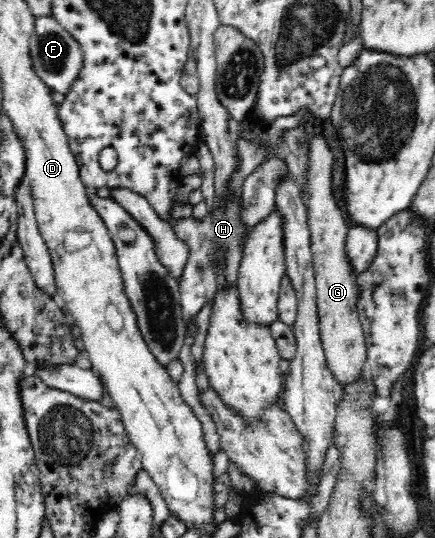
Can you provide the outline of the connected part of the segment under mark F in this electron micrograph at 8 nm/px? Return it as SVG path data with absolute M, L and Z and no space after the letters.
M53 16L36 18L35 32L30 37L29 48L31 49L31 59L33 59L33 64L38 75L42 76L43 81L55 92L64 95L67 92L71 92L75 80L81 74L84 62L83 49L81 49L79 42Z

